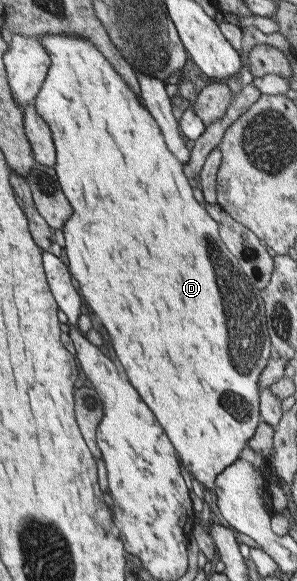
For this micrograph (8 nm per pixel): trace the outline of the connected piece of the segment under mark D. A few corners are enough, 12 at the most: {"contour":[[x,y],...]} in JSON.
{"contour":[[86,38],[33,106],[68,271],[205,491],[256,432],[259,290]]}

